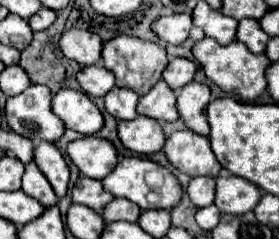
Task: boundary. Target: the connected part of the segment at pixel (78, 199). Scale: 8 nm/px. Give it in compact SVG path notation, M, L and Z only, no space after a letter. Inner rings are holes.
M78 178L78 182L72 188L72 200L74 204L84 204L98 214L104 210L104 206L112 200L114 196L102 188L100 180L92 178Z

